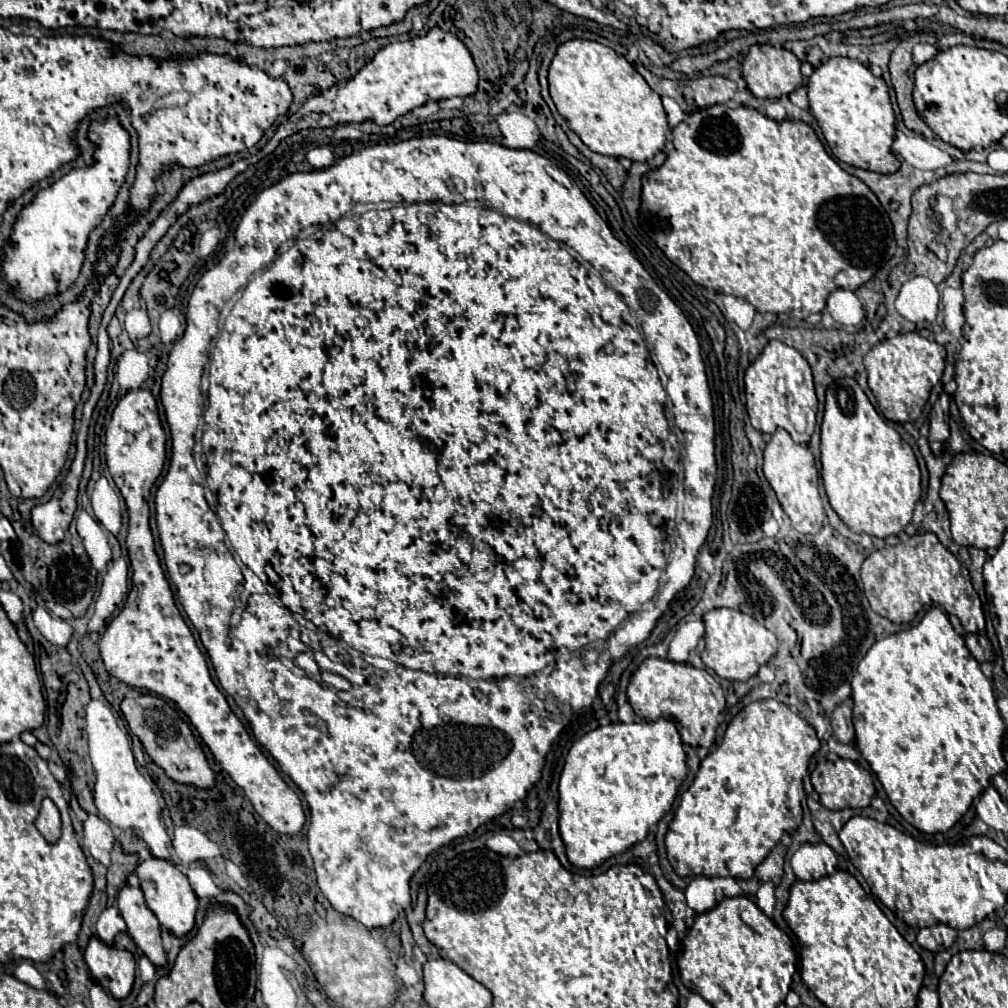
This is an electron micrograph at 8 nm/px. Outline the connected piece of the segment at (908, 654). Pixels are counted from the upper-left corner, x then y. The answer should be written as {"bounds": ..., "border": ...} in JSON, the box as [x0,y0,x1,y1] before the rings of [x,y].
{"bounds":[852,607,1006,833],"border":[[[932,607],[926,611],[924,619],[908,629],[908,631],[900,631],[894,633],[886,639],[876,641],[870,651],[866,653],[866,657],[860,661],[858,671],[852,679],[852,701],[854,701],[854,729],[856,729],[856,747],[860,749],[862,757],[868,759],[872,771],[878,775],[890,803],[898,809],[898,813],[916,829],[924,831],[924,833],[944,833],[948,829],[952,829],[962,815],[968,811],[968,807],[972,805],[972,801],[982,793],[982,789],[986,789],[986,785],[990,785],[992,777],[996,773],[1000,773],[1004,769],[1004,757],[1002,757],[1002,737],[1006,731],[1006,725],[1000,717],[1000,711],[996,707],[996,695],[994,695],[994,687],[990,683],[990,679],[984,677],[978,661],[972,657],[972,653],[968,651],[964,639],[954,631],[952,623],[948,621],[948,615],[943,609]]]}

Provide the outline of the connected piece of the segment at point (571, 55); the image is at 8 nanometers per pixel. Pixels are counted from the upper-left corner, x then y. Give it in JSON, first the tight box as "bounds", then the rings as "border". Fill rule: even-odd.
{"bounds":[548,39,670,161],"border":[[[586,39],[562,43],[548,69],[548,83],[558,113],[592,151],[648,161],[664,149],[670,127],[662,99],[614,49]]]}

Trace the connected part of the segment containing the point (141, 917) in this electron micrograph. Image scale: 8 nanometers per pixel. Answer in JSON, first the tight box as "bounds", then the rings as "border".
{"bounds":[118,885,166,967],"border":[[[124,885],[118,893],[118,907],[120,915],[128,925],[128,933],[138,945],[138,949],[148,955],[148,959],[156,967],[164,967],[166,953],[160,939],[160,923],[158,917],[148,909],[142,889]]]}

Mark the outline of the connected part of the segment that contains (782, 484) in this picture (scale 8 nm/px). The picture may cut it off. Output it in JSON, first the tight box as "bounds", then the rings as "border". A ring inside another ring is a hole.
{"bounds":[764,429,826,535],"border":[[[778,429],[764,449],[764,475],[768,483],[772,485],[772,489],[776,491],[776,497],[782,509],[786,511],[786,515],[790,517],[794,529],[806,535],[818,533],[826,513],[818,493],[818,471],[816,471],[814,455],[810,453],[810,449],[794,443],[784,429]]]}

